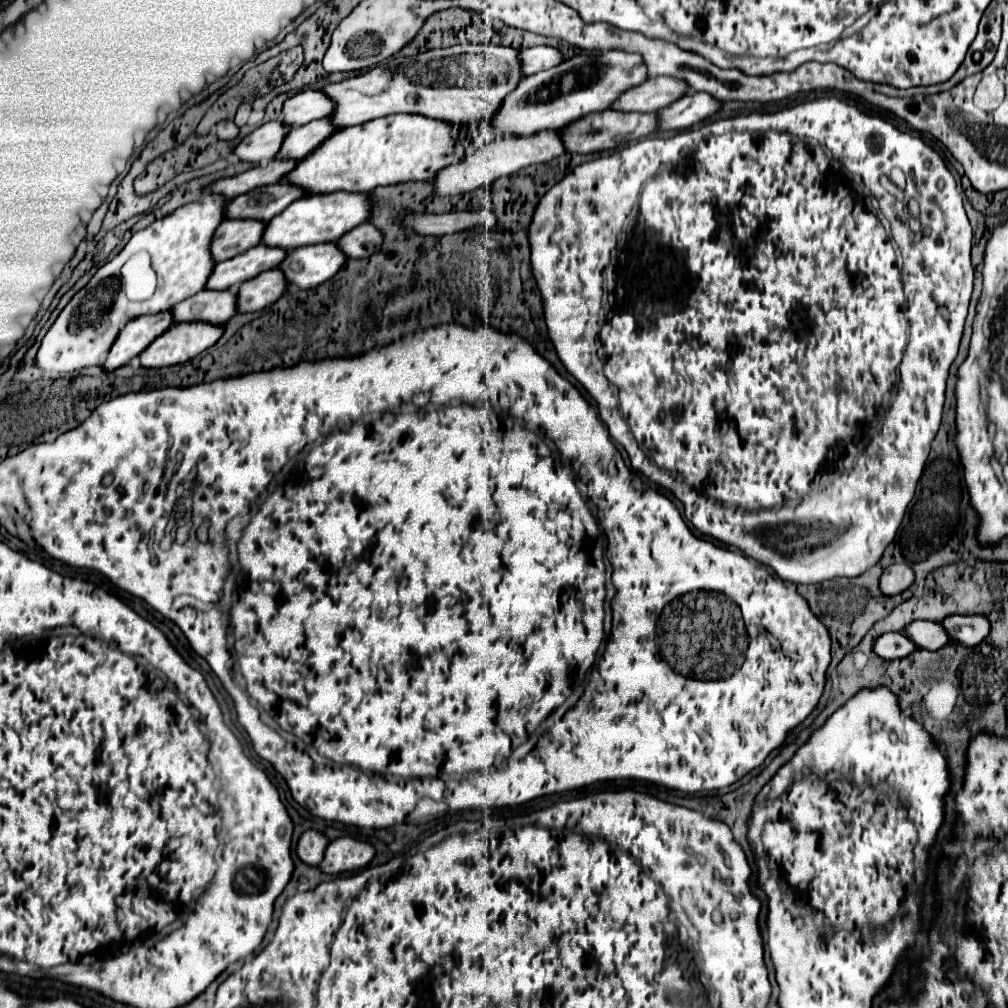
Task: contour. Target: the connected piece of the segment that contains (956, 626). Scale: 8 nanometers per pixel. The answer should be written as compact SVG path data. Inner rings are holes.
M954 614L942 620L942 626L946 628L946 632L950 632L950 640L954 640L954 644L964 644L964 646L980 644L990 632L990 624L984 616Z

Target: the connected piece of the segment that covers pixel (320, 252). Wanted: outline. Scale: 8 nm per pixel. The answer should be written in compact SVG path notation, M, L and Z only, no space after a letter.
M332 242L300 246L288 252L288 256L278 266L288 284L298 288L316 288L318 284L330 280L344 264L346 256Z

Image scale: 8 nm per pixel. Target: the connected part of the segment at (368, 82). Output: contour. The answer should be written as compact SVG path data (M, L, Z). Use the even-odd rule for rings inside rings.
M464 44L426 50L418 56L392 56L368 72L328 84L320 92L334 100L334 112L328 118L338 128L400 112L462 122L464 118L490 118L520 78L518 50L494 44Z

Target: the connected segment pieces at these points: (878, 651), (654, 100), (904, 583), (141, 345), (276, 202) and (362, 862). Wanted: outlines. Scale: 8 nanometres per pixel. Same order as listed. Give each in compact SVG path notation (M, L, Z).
M892 632L892 634L882 634L874 640L872 644L872 652L876 656L880 656L882 660L896 660L896 658L904 658L910 652L914 652L916 646L900 632Z
M660 76L628 88L610 108L616 112L654 112L666 104L672 104L686 92L688 88L684 82Z
M892 564L880 576L880 588L882 588L882 594L886 596L900 594L912 582L914 582L914 572L906 564Z
M170 310L152 314L152 316L140 316L130 320L122 332L118 334L116 342L112 344L106 362L104 372L112 372L128 364L132 358L136 358L154 338L158 338L162 332L166 332L172 326L172 314Z
M272 184L272 186L260 186L254 188L248 194L242 194L234 200L230 200L224 206L224 218L226 220L258 220L268 222L276 214L280 214L288 204L302 198L304 192L300 188L294 188L290 184Z
M342 836L342 838L330 842L320 868L326 874L340 874L340 872L360 870L360 868L370 864L374 854L376 854L376 850L374 850L372 844Z

